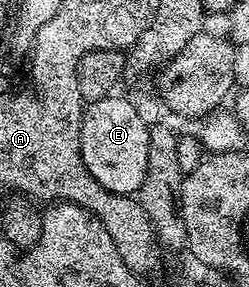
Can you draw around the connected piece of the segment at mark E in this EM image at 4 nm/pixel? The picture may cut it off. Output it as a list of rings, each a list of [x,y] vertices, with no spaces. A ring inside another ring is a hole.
[[[95,98],[83,109],[80,152],[88,172],[108,192],[137,195],[148,172],[150,126],[126,98]]]

